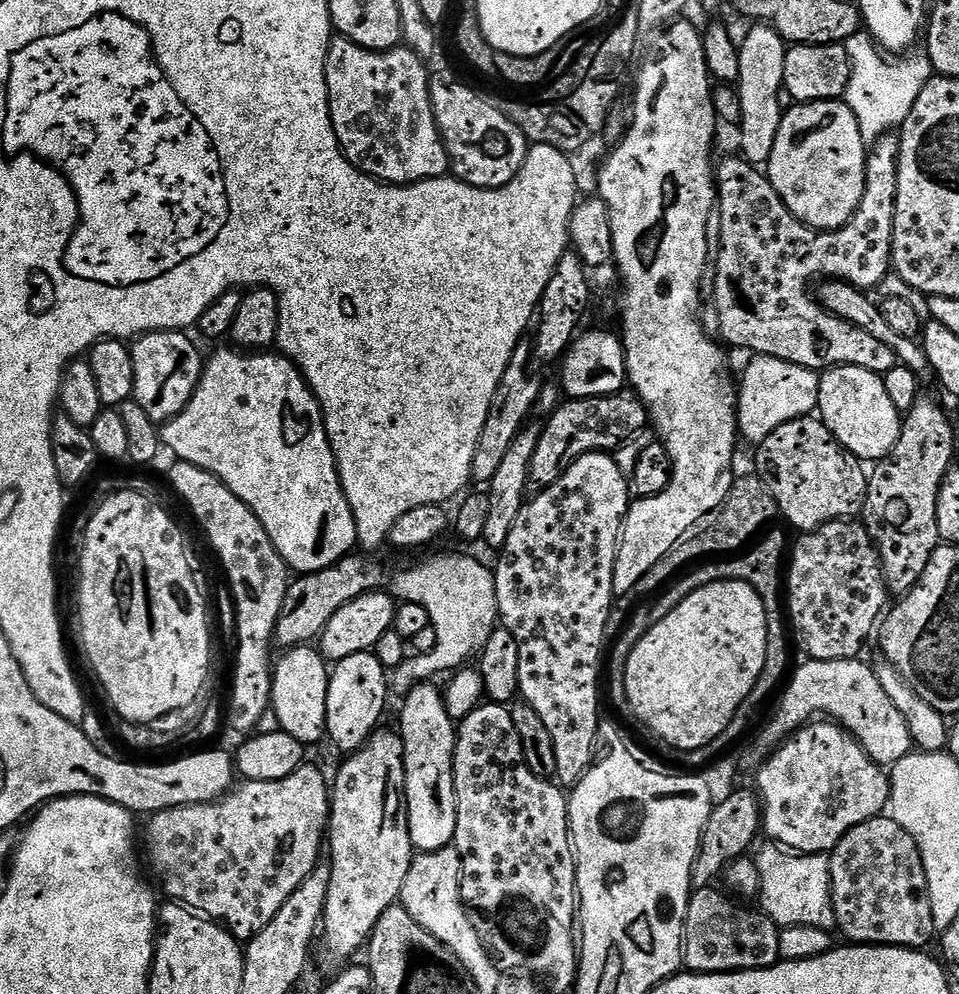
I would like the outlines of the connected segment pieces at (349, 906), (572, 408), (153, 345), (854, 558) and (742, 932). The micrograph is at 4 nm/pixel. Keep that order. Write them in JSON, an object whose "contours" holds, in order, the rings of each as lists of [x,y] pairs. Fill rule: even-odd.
{"contours":[[[[377,730],[372,733],[370,739],[362,745],[357,752],[351,753],[347,757],[348,760],[344,765],[341,766],[340,769],[336,772],[336,780],[334,776],[334,783],[330,788],[330,815],[328,817],[328,831],[326,833],[326,848],[327,851],[332,851],[332,857],[330,857],[330,863],[332,865],[332,881],[330,882],[330,894],[326,894],[326,906],[324,907],[324,915],[322,917],[322,935],[319,937],[318,943],[314,948],[314,964],[320,967],[320,972],[324,975],[324,978],[331,978],[341,972],[344,971],[345,968],[349,967],[353,963],[352,955],[355,954],[356,951],[363,949],[365,945],[367,945],[368,941],[372,939],[372,932],[378,926],[378,922],[382,918],[382,914],[386,914],[386,910],[390,907],[393,907],[400,899],[400,891],[402,890],[402,886],[406,882],[406,874],[410,874],[410,866],[412,865],[412,858],[414,855],[414,849],[412,847],[412,839],[410,838],[410,826],[408,825],[408,804],[404,800],[404,740],[400,737],[399,731],[392,730],[392,732],[384,732],[385,730]]],[[[631,390],[606,394],[598,398],[565,399],[543,421],[534,458],[530,458],[528,479],[537,489],[549,488],[571,464],[591,452],[611,453],[612,448],[627,442],[650,424],[648,410]]],[[[183,331],[145,332],[131,345],[134,362],[134,390],[132,399],[150,414],[157,426],[163,426],[169,420],[182,414],[196,393],[200,376],[204,372],[205,357],[200,357],[194,341]]],[[[855,519],[835,520],[829,524],[823,524],[814,532],[805,532],[799,537],[800,541],[790,548],[790,563],[786,568],[786,616],[790,621],[790,632],[794,637],[794,644],[801,648],[803,654],[809,660],[854,660],[861,655],[864,643],[868,640],[868,635],[877,631],[882,617],[890,604],[890,593],[884,581],[884,567],[880,565],[880,556],[876,552],[876,545],[872,543],[868,529],[863,523]]],[[[712,886],[695,889],[688,900],[688,917],[684,919],[683,967],[689,972],[747,972],[771,968],[780,960],[780,925],[763,910],[743,908],[735,904],[740,902],[731,895],[714,889]]]]}

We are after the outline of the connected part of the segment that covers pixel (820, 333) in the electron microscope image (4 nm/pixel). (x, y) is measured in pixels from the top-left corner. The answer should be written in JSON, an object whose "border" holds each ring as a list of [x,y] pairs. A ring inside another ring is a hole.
{"border":[[[889,134],[886,136],[883,136],[882,138],[878,138],[875,142],[872,143],[872,145],[867,149],[866,152],[866,167],[864,169],[864,197],[862,198],[862,202],[858,206],[858,210],[856,213],[852,215],[852,217],[847,220],[843,226],[836,229],[835,232],[821,232],[817,229],[808,227],[807,224],[804,223],[803,220],[798,220],[796,218],[796,215],[792,213],[792,211],[789,210],[789,208],[786,207],[786,205],[782,202],[782,198],[780,195],[777,194],[777,192],[774,190],[774,186],[771,184],[770,181],[768,181],[767,175],[757,165],[748,163],[747,160],[743,158],[724,158],[719,161],[718,167],[715,169],[714,175],[716,177],[716,183],[718,185],[718,220],[720,216],[720,249],[715,249],[714,252],[714,272],[716,268],[716,285],[712,288],[712,296],[714,299],[716,299],[716,320],[718,323],[720,323],[720,332],[722,335],[724,335],[723,343],[725,345],[733,344],[736,348],[749,348],[749,353],[758,355],[758,356],[764,356],[767,358],[771,358],[773,360],[784,360],[787,363],[794,363],[797,364],[800,367],[806,367],[810,369],[815,370],[827,370],[830,368],[838,368],[843,365],[849,364],[850,366],[858,366],[859,368],[865,368],[866,370],[870,370],[871,372],[878,372],[878,373],[886,373],[891,368],[895,368],[898,361],[896,359],[896,355],[894,354],[894,350],[890,350],[890,346],[886,346],[882,342],[878,342],[878,338],[870,338],[870,334],[866,334],[862,330],[858,330],[853,324],[847,324],[844,320],[839,320],[837,316],[832,316],[829,314],[829,312],[824,311],[823,308],[820,306],[819,299],[814,298],[813,293],[812,296],[810,293],[808,293],[808,287],[812,284],[812,279],[815,278],[815,276],[820,276],[819,278],[840,278],[843,277],[845,274],[844,272],[880,272],[879,274],[884,274],[889,271],[889,269],[892,268],[892,223],[894,222],[894,210],[896,209],[896,195],[898,194],[898,162],[896,161],[897,158],[900,157],[900,137],[896,134]]]}

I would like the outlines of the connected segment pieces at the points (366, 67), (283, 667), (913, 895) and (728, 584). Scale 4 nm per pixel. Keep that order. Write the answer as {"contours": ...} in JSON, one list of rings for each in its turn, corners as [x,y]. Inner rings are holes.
{"contours":[[[[343,38],[333,39],[328,47],[326,58],[326,90],[328,91],[328,105],[330,106],[330,118],[332,119],[332,134],[338,138],[340,150],[348,160],[351,167],[364,173],[365,176],[373,176],[385,184],[417,184],[419,180],[439,180],[447,177],[450,172],[448,151],[444,149],[444,141],[440,138],[440,131],[434,118],[432,109],[432,85],[430,83],[430,71],[425,61],[418,54],[414,54],[409,48],[397,46],[386,52],[371,52],[368,48],[358,46],[353,40]]],[[[297,646],[295,648],[287,649],[283,653],[284,657],[277,659],[274,664],[274,671],[272,674],[272,701],[271,701],[271,711],[275,714],[276,712],[276,720],[278,723],[279,731],[285,732],[290,735],[291,738],[296,738],[298,742],[305,746],[311,746],[311,744],[316,744],[321,739],[322,741],[325,739],[326,733],[328,731],[328,727],[326,726],[326,694],[328,693],[328,677],[330,675],[329,665],[326,663],[323,656],[320,655],[319,651],[315,647],[312,646]]],[[[881,814],[862,822],[862,826],[854,826],[854,830],[850,830],[845,834],[838,842],[838,846],[832,849],[828,865],[830,866],[830,878],[832,879],[832,905],[836,911],[836,928],[839,931],[844,931],[852,939],[849,941],[853,945],[924,950],[929,947],[927,944],[932,939],[937,939],[938,933],[934,926],[934,914],[930,910],[930,890],[926,882],[926,870],[922,866],[922,854],[918,854],[918,846],[914,842],[914,838],[910,838],[910,834],[906,834],[906,830],[902,826],[898,826],[898,822],[894,822],[891,815]]],[[[719,580],[690,594],[662,622],[658,622],[634,646],[626,662],[626,698],[631,715],[636,715],[654,735],[684,754],[706,747],[730,726],[738,706],[746,702],[750,690],[766,666],[768,623],[762,598],[746,582]]]]}

